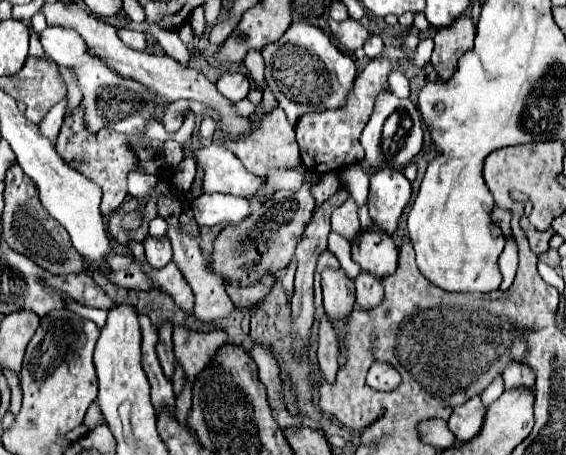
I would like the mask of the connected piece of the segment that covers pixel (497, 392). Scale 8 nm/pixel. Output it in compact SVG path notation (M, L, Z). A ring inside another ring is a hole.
M498 376L481 394L482 402L486 408L496 401L504 392L504 382L502 376Z

